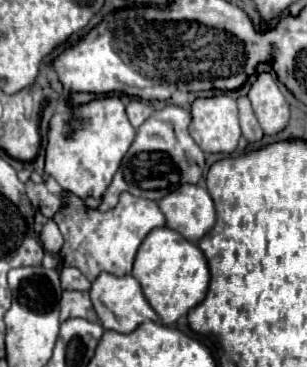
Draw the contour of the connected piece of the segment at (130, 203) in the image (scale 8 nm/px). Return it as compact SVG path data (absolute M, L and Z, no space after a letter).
M123 192L119 204L109 212L91 210L83 204L81 198L69 194L63 198L63 208L53 216L53 220L57 222L65 240L59 252L61 262L65 266L79 268L89 282L93 282L99 276L99 272L109 272L115 276L131 274L135 254L145 236L153 228L165 226L165 216L159 210L157 202L131 196L129 192Z

